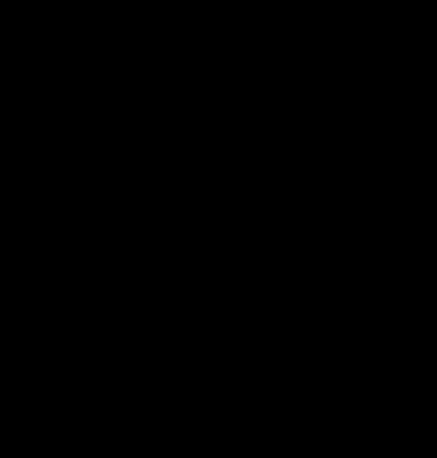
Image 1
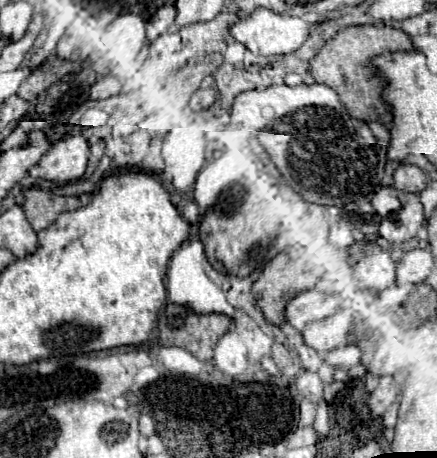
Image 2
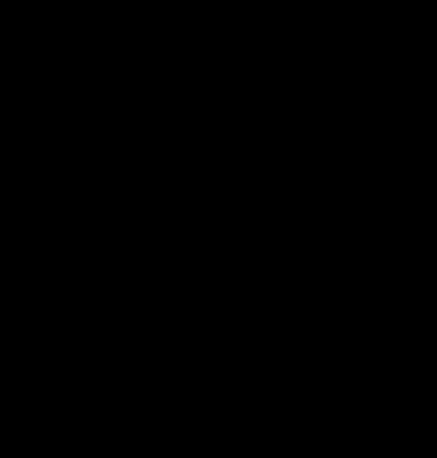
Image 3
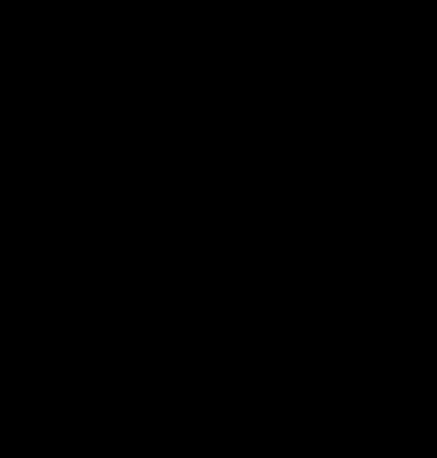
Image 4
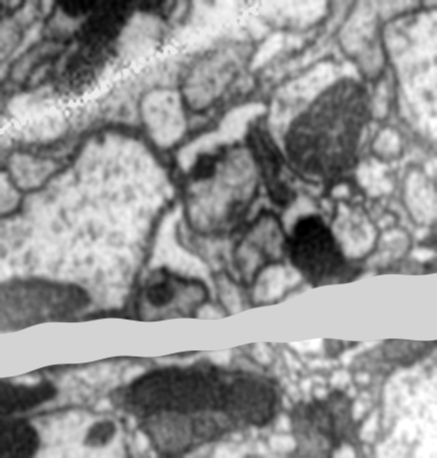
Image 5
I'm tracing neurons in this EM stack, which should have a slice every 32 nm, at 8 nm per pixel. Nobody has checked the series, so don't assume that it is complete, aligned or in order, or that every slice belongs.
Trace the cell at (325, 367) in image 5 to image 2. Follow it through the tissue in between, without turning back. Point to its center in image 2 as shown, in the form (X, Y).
(346, 358)

